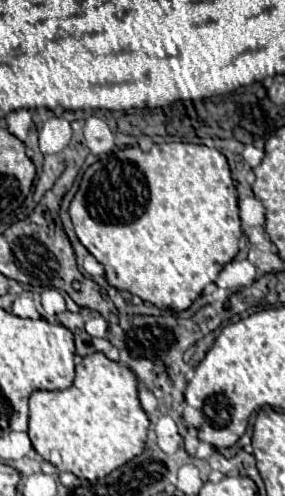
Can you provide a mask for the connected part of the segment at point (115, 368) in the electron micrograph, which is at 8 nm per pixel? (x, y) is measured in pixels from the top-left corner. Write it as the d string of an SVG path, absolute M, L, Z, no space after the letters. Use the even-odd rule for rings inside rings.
M95 352L85 356L75 366L75 380L67 390L49 392L49 390L35 390L29 396L29 430L27 436L33 448L43 456L43 460L57 466L61 472L71 472L77 478L95 480L111 474L131 458L139 456L145 448L149 418L139 404L137 394L137 376L119 362L109 360L105 354Z

